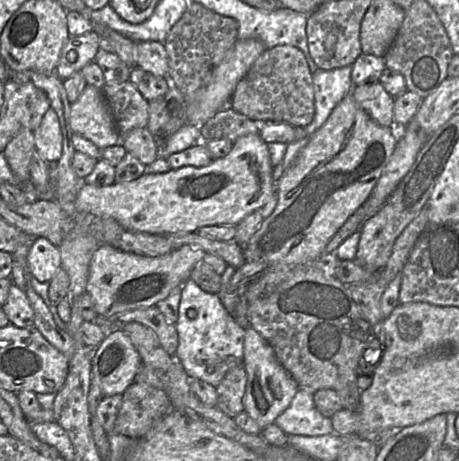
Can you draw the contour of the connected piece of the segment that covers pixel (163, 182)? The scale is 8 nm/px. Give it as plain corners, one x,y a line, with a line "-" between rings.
248,134
234,142
227,156
204,167
185,166
167,173
144,174
133,181
105,187
84,184
78,192
75,207
79,214
111,217
125,229
155,235
196,233
206,226
236,226
247,215
263,207
275,192
272,171
268,144
259,136

